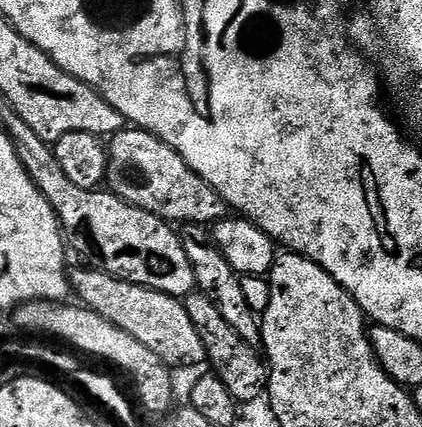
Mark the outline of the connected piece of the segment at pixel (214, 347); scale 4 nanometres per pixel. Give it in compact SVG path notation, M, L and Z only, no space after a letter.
M193 291L183 298L186 315L190 315L190 323L194 323L194 331L204 344L204 356L211 372L229 389L230 395L237 403L247 403L258 399L266 393L268 387L268 369L266 361L257 350L251 349L247 343L222 319L218 307L210 303L210 299L202 292Z

